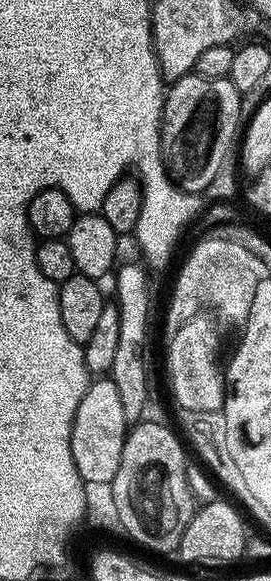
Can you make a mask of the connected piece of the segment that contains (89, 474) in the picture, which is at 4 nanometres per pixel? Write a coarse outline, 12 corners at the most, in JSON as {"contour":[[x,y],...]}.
{"contour":[[94,379],[71,426],[86,485],[110,485],[129,424],[117,386]]}

